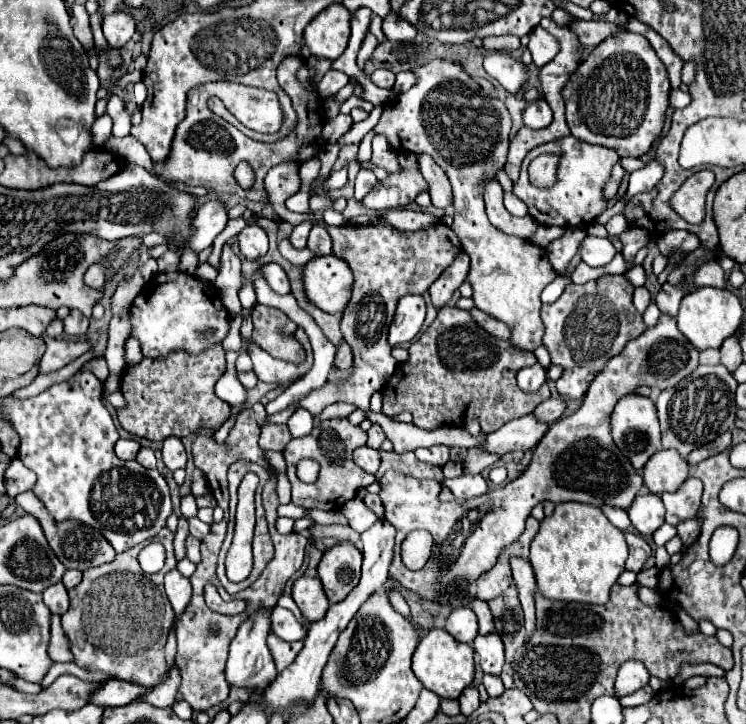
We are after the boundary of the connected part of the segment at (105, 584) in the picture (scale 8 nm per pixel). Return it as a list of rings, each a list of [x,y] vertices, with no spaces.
[[[167,527],[161,529],[161,533],[155,537],[155,541],[159,541],[167,551],[165,567],[159,573],[145,574],[139,567],[137,557],[143,547],[148,544],[147,540],[135,545],[133,549],[129,549],[125,553],[119,553],[107,565],[87,569],[83,573],[81,585],[77,585],[75,589],[69,591],[71,605],[69,605],[69,611],[65,615],[61,615],[61,623],[63,623],[65,635],[71,643],[71,653],[75,657],[75,663],[79,667],[83,667],[87,671],[99,671],[109,677],[131,681],[131,683],[137,683],[143,687],[155,687],[163,681],[163,647],[167,641],[169,627],[173,623],[173,609],[171,609],[171,603],[163,589],[163,575],[167,575],[167,571],[177,567],[177,557],[173,551],[173,533]]]

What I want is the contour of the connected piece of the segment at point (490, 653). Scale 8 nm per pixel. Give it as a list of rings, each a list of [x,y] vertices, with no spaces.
[[[489,633],[489,635],[479,635],[473,641],[473,649],[477,653],[479,665],[485,673],[491,675],[499,675],[503,669],[503,641],[497,633]]]

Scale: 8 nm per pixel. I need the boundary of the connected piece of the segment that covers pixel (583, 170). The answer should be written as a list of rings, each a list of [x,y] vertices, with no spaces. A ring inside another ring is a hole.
[[[567,135],[563,139],[539,145],[531,149],[521,165],[521,177],[515,183],[515,193],[519,199],[523,199],[529,207],[529,215],[539,224],[554,225],[561,227],[584,227],[593,223],[605,209],[607,209],[607,199],[605,199],[605,185],[611,179],[611,167],[619,161],[619,155],[601,145],[591,145],[583,143],[573,135]],[[545,153],[557,153],[561,157],[559,161],[559,173],[557,173],[557,183],[551,189],[539,189],[533,187],[527,179],[527,167],[530,162]]]

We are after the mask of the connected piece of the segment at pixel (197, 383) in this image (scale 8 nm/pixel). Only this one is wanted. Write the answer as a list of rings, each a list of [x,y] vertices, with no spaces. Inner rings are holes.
[[[221,345],[211,347],[207,353],[199,357],[191,357],[189,353],[171,353],[165,359],[143,359],[135,367],[127,367],[121,375],[121,393],[127,399],[127,407],[117,411],[117,419],[121,427],[137,437],[145,437],[149,441],[163,441],[169,435],[189,437],[197,431],[217,431],[231,415],[231,405],[221,401],[215,395],[215,383],[225,373],[225,351]]]

